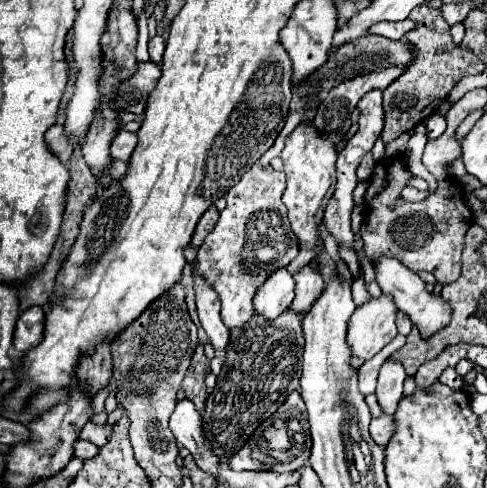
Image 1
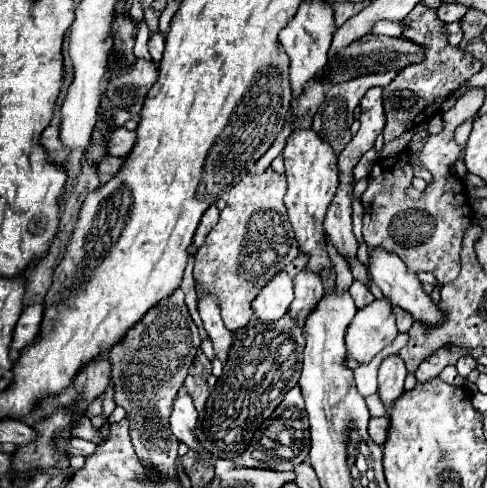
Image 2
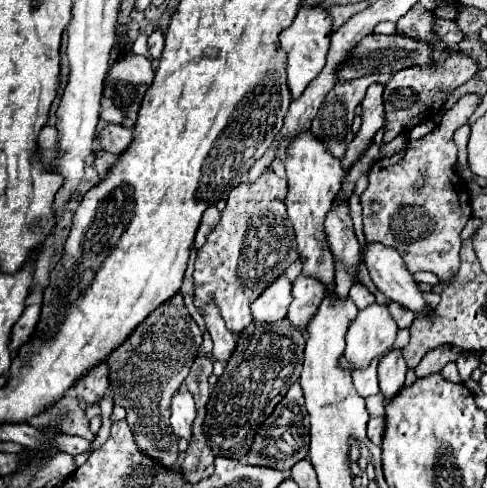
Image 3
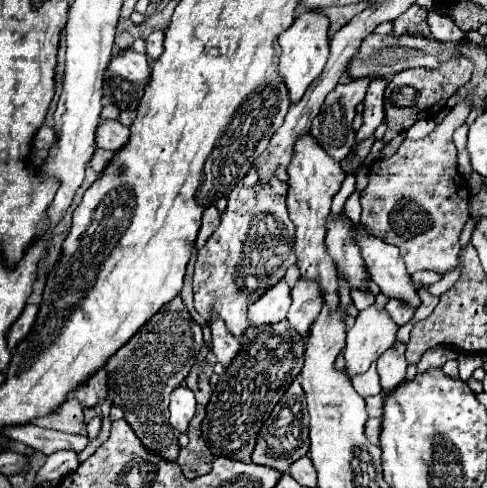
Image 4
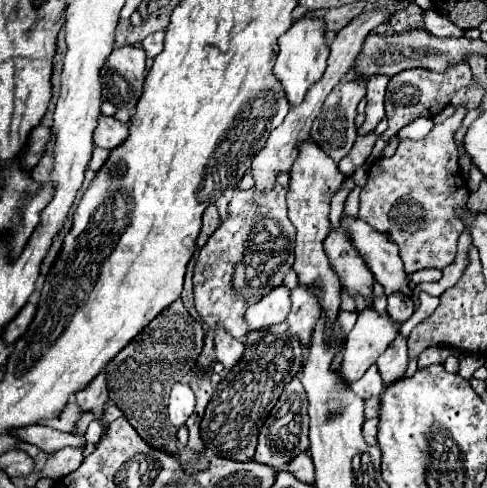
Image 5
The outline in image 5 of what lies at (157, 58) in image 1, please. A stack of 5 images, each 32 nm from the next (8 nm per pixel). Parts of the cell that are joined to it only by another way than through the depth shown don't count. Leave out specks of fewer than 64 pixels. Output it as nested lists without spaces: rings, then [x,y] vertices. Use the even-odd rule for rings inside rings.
[[[154,32],[142,40],[144,52],[148,58],[156,58],[162,52],[162,42],[164,42],[164,32]]]

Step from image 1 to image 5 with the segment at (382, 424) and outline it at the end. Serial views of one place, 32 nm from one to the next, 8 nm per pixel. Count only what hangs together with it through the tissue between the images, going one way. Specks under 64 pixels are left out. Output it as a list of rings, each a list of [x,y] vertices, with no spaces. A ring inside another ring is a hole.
[[[372,418],[372,420],[366,420],[364,422],[364,438],[368,444],[376,444],[376,434],[378,434],[378,418]]]

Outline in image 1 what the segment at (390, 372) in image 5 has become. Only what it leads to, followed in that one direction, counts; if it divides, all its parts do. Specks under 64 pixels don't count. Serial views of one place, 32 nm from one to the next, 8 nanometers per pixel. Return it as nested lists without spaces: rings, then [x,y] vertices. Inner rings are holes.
[[[388,360],[380,368],[378,376],[378,388],[376,388],[376,398],[384,414],[394,414],[398,408],[398,402],[402,400],[402,384],[404,384],[404,368],[400,364]]]

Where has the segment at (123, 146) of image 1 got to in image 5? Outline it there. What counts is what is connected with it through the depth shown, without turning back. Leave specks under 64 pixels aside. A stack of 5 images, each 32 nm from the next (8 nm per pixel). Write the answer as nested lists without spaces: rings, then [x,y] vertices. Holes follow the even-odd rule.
[[[102,116],[98,120],[96,132],[94,132],[94,144],[98,148],[106,148],[106,150],[114,150],[118,148],[124,140],[128,138],[128,126],[118,122],[116,118],[108,118]]]

